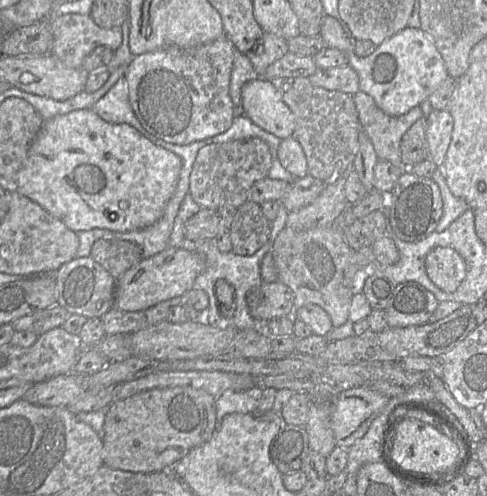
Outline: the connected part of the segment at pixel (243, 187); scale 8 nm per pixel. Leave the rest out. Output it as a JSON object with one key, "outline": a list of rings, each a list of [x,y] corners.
{"outline":[[[260,138],[208,144],[197,154],[190,175],[189,191],[202,208],[237,209],[249,199],[253,184],[268,177],[271,165],[269,146]]]}

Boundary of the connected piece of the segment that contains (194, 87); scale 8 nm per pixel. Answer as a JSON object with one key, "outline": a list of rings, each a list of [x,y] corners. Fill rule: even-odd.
{"outline":[[[223,34],[213,42],[193,48],[169,46],[134,56],[128,63],[125,78],[131,107],[143,127],[156,138],[177,145],[190,144],[227,131],[234,118],[230,97],[234,54],[233,42]]]}

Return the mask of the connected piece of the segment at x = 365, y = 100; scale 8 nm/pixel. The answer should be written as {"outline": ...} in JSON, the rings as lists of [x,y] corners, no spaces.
{"outline":[[[358,91],[354,95],[354,102],[362,130],[369,136],[378,158],[403,168],[401,139],[406,131],[423,117],[420,105],[403,115],[390,116],[383,112],[374,99],[365,92]]]}

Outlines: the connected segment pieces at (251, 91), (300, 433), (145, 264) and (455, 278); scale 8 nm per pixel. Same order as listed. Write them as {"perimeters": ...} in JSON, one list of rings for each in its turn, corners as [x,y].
{"perimeters":[[[[259,76],[246,82],[241,89],[241,98],[244,114],[257,126],[280,139],[293,136],[294,114],[273,81]]],[[[283,424],[270,445],[270,458],[282,475],[299,471],[309,452],[305,427]]],[[[168,246],[162,252],[142,259],[116,280],[114,307],[127,312],[137,312],[162,301],[186,298],[204,268],[205,261],[199,253]]],[[[436,247],[425,258],[430,280],[445,292],[454,292],[466,276],[466,264],[460,254],[450,247]]]]}

